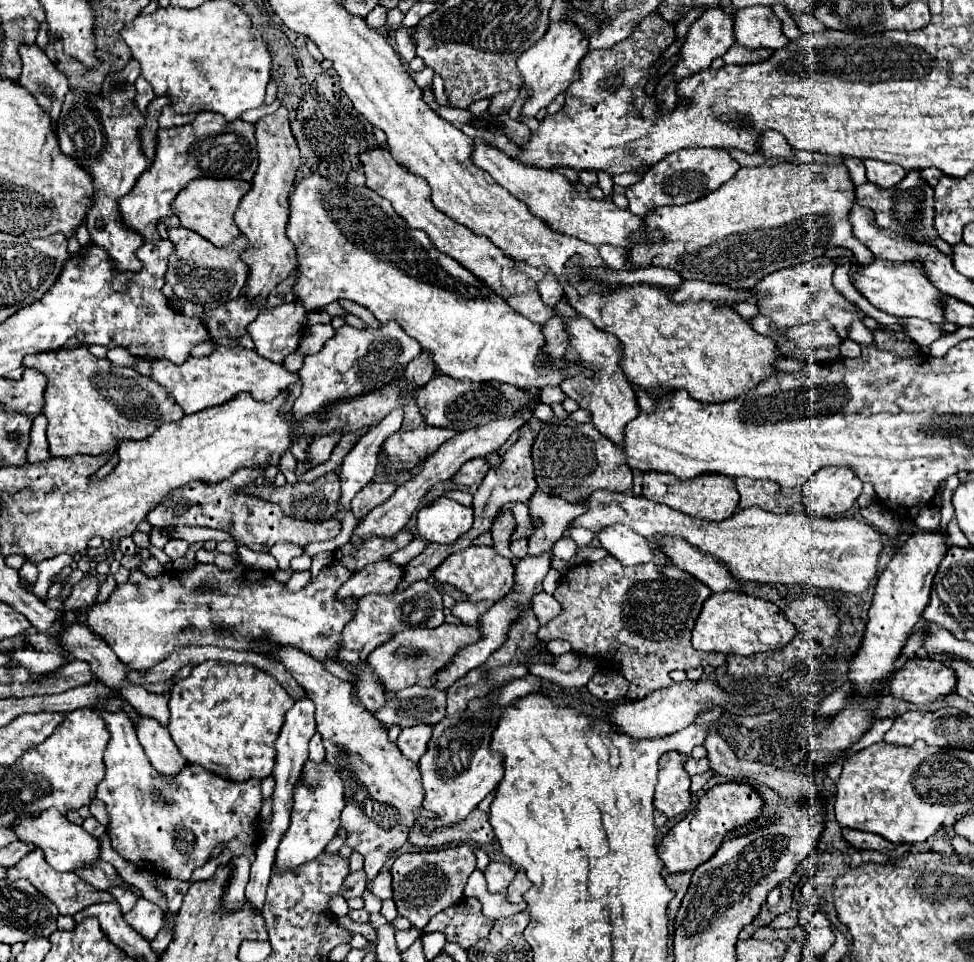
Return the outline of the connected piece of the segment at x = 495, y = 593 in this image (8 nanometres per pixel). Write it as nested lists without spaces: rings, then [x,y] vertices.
[[[475,544],[447,556],[433,570],[433,576],[435,576],[437,582],[453,584],[455,588],[459,588],[461,592],[467,594],[469,602],[479,602],[479,600],[497,602],[497,600],[501,600],[511,590],[513,574],[515,574],[515,564],[513,564],[511,558],[505,558],[505,556],[497,554],[493,546],[475,546]]]

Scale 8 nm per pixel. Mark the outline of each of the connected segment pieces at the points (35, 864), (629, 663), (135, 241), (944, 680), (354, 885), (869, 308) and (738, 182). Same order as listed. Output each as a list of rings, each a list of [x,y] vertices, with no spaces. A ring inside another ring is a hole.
[[[39,848],[33,850],[31,854],[27,854],[17,866],[13,866],[9,870],[9,880],[17,880],[17,878],[29,880],[43,896],[47,896],[57,906],[57,910],[61,914],[69,914],[69,916],[81,912],[83,908],[87,908],[91,904],[97,904],[97,902],[115,902],[115,898],[109,892],[101,892],[101,890],[91,888],[91,884],[87,884],[85,880],[81,880],[75,872],[69,872],[69,874],[67,872],[65,874],[63,872],[55,872],[47,864],[47,860],[45,860],[45,856],[43,856],[43,852]]]
[[[613,556],[599,562],[575,564],[561,578],[553,594],[555,600],[561,602],[563,612],[547,626],[541,626],[537,636],[543,642],[553,638],[567,640],[575,654],[593,658],[605,656],[607,664],[615,666],[615,670],[629,680],[629,698],[645,698],[655,690],[669,688],[671,678],[675,682],[687,680],[682,671],[687,668],[703,668],[707,664],[721,666],[727,658],[725,654],[701,652],[691,646],[693,624],[711,590],[697,578],[651,584],[655,582],[653,578],[657,578],[657,568],[653,564],[625,568]]]
[[[131,84],[113,90],[107,98],[97,96],[97,116],[95,116],[93,96],[67,92],[63,110],[59,116],[59,124],[57,124],[61,152],[73,158],[93,178],[95,202],[91,204],[91,210],[87,212],[87,228],[89,228],[91,240],[109,252],[119,272],[125,272],[125,270],[137,272],[141,268],[141,262],[137,260],[135,250],[143,244],[143,238],[121,224],[117,200],[125,196],[135,186],[137,178],[145,172],[145,168],[151,166],[151,162],[143,156],[143,152],[139,152],[137,134],[139,134],[139,124],[143,124],[143,114],[139,114],[139,110],[135,108],[133,98],[135,98],[135,92]]]
[[[911,656],[901,670],[891,676],[889,692],[895,698],[903,698],[917,706],[933,702],[941,694],[949,694],[955,688],[955,672],[939,660]]]
[[[363,870],[351,872],[351,874],[343,880],[343,886],[341,886],[341,896],[343,896],[345,900],[355,898],[355,896],[363,896],[365,886],[367,886],[367,876],[365,876],[365,872],[363,872]]]
[[[851,263],[837,266],[833,273],[833,286],[851,303],[860,308],[867,316],[874,318],[878,323],[891,325],[898,322],[898,318],[875,308],[862,296],[851,283],[848,271]]]
[[[781,162],[775,166],[755,166],[741,168],[727,184],[719,190],[689,202],[685,206],[661,206],[643,216],[643,226],[639,232],[629,236],[629,256],[627,262],[633,270],[661,266],[675,270],[681,278],[707,280],[717,284],[731,284],[733,288],[753,288],[763,276],[807,262],[815,256],[825,254],[825,246],[847,246],[857,256],[859,264],[873,260],[873,254],[859,240],[851,236],[851,226],[847,212],[851,210],[855,186],[843,164],[839,166],[819,166],[819,164],[789,164]],[[649,232],[663,232],[659,242],[647,238]]]

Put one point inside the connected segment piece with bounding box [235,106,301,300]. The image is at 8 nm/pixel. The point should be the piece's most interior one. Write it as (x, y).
(263, 214)

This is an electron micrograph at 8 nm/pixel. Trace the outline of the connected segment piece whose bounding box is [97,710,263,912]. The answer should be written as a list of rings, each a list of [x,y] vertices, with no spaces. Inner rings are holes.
[[[99,710],[99,716],[107,724],[111,740],[105,750],[107,774],[97,786],[97,798],[103,800],[107,806],[107,814],[109,814],[107,834],[111,838],[113,850],[139,868],[145,868],[151,872],[155,870],[165,878],[189,880],[191,872],[203,866],[211,858],[213,848],[223,844],[223,848],[229,850],[233,856],[231,856],[231,878],[223,890],[221,904],[227,912],[237,912],[245,904],[243,892],[249,880],[251,864],[255,862],[257,844],[261,842],[261,818],[259,818],[259,808],[263,800],[261,780],[251,778],[247,782],[231,782],[213,772],[207,772],[199,766],[189,766],[189,764],[181,768],[181,772],[175,776],[163,776],[161,772],[155,772],[155,768],[147,760],[143,746],[137,740],[133,720],[125,710],[117,710],[117,712]]]

